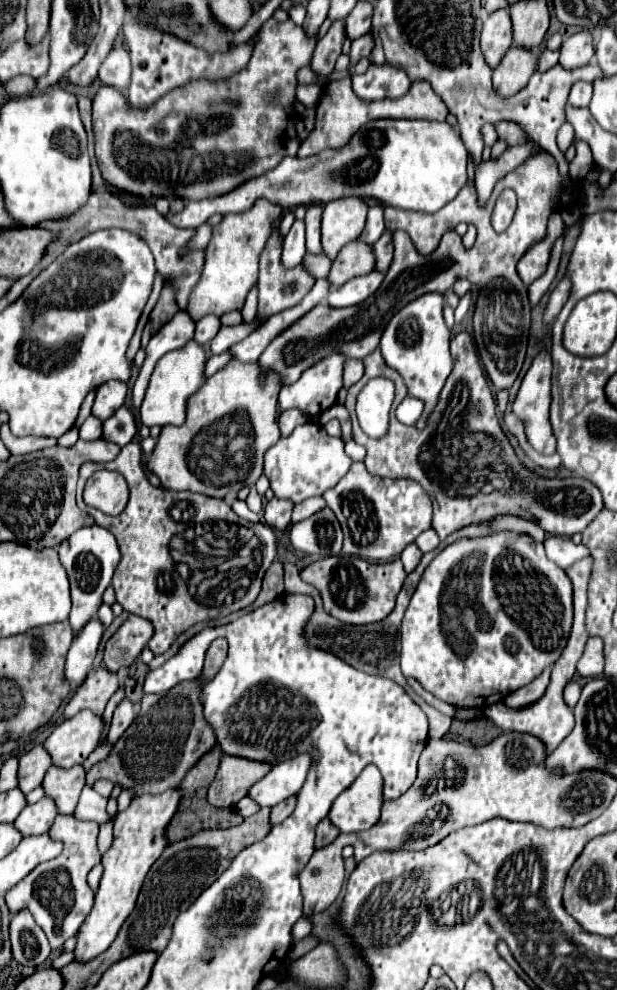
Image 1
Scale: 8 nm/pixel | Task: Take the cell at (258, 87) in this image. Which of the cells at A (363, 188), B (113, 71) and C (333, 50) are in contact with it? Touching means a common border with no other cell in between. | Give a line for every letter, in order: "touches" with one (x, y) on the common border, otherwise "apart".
A: touches (239, 185)
B: touches (112, 87)
C: touches (313, 51)

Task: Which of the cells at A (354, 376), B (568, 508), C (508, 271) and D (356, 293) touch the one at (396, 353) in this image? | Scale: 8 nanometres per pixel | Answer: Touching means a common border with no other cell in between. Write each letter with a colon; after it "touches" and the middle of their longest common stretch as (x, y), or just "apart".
A: apart
B: touches (442, 386)
C: touches (402, 308)
D: apart

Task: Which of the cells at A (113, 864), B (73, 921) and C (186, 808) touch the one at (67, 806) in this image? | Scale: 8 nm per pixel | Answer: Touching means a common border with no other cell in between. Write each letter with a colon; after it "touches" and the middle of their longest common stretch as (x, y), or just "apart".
A: apart
B: touches (65, 814)
C: apart

